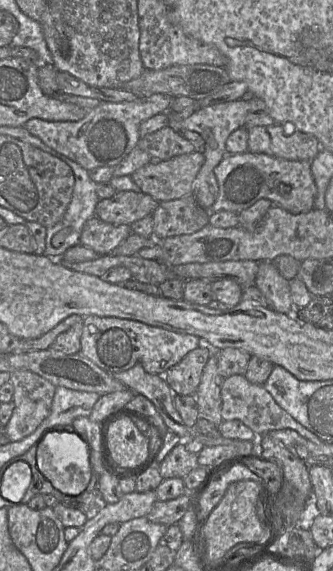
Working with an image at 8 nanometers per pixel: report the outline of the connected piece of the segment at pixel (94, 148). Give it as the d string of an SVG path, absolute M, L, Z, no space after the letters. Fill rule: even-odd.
M158 93L149 97L138 97L132 102L101 102L87 111L86 116L76 122L53 122L30 119L24 127L44 144L91 171L99 167L115 167L138 145L140 124L152 116L169 112L173 97Z

